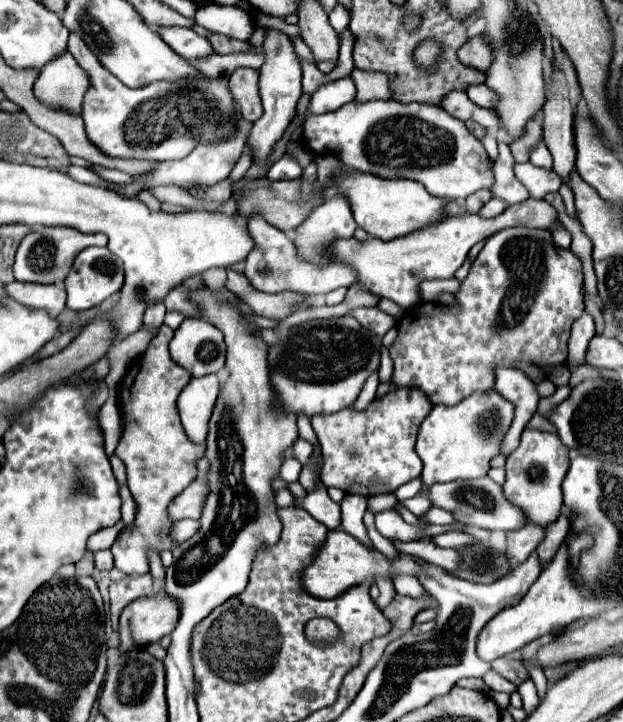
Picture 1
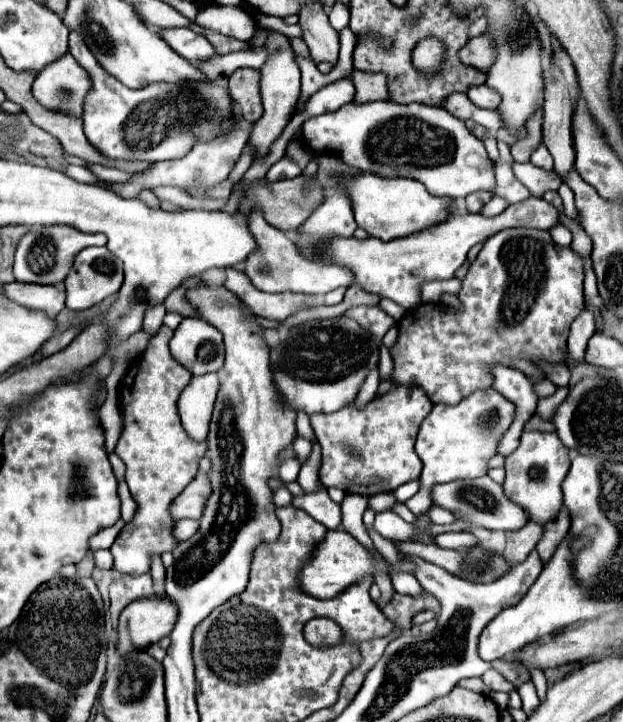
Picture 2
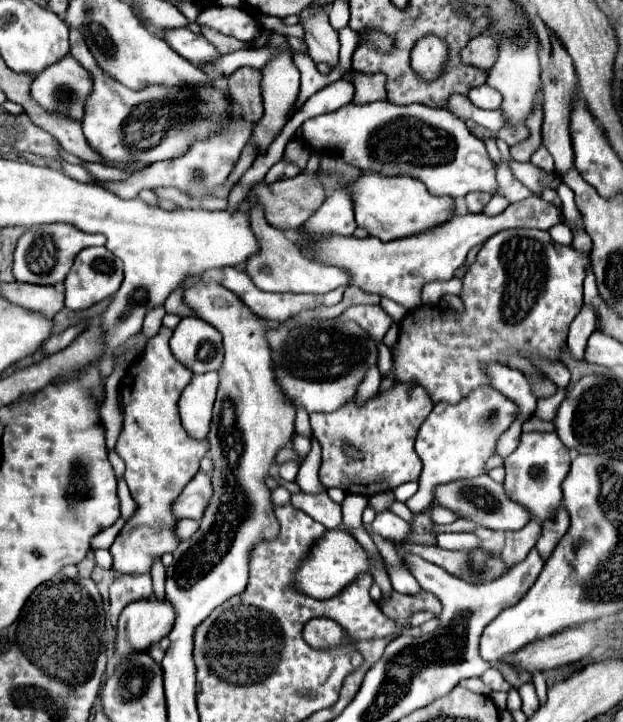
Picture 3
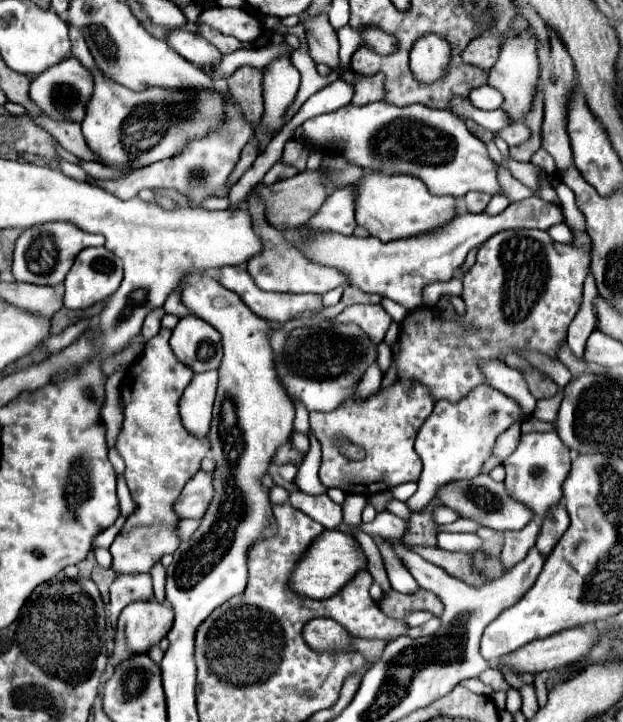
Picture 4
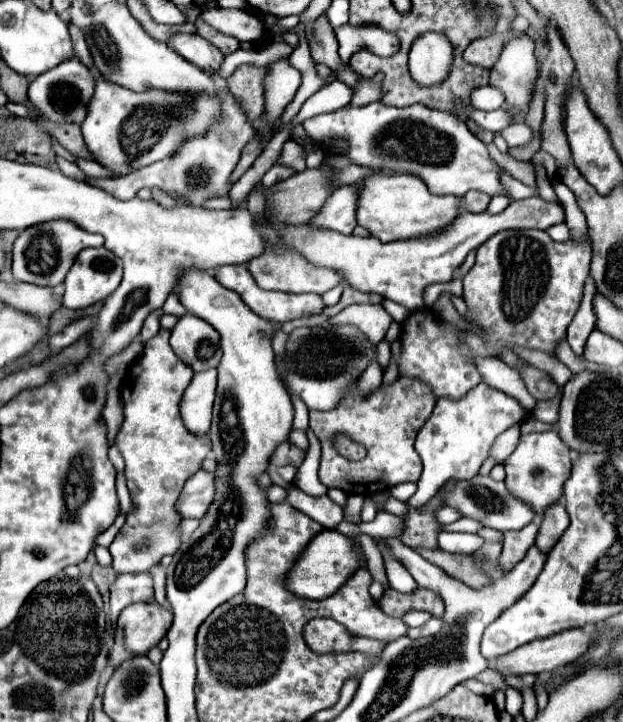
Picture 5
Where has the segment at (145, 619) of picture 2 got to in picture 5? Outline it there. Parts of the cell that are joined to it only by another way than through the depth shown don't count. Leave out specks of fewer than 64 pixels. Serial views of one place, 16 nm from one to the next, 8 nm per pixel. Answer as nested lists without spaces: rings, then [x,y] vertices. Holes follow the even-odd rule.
[[[148,602],[124,608],[118,618],[116,642],[110,654],[112,668],[130,656],[146,654],[166,636],[168,626],[172,626],[172,610],[168,606]]]

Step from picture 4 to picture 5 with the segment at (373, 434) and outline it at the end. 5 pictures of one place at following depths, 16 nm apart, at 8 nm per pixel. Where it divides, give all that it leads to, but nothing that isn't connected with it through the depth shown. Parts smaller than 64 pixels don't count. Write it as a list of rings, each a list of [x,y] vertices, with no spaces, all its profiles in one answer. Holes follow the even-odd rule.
[[[398,378],[390,386],[380,386],[368,398],[362,398],[354,386],[350,394],[330,412],[310,412],[310,428],[322,442],[322,460],[318,476],[327,488],[341,487],[348,494],[370,496],[388,490],[400,482],[418,482],[422,460],[414,450],[414,440],[422,424],[434,410],[434,394],[420,380]],[[350,436],[366,448],[366,458],[350,462],[336,452],[334,438]]]

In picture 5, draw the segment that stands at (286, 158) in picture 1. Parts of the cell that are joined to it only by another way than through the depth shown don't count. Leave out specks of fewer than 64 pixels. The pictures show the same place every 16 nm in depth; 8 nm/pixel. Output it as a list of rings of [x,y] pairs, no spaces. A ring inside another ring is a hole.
[[[274,164],[274,166],[264,174],[262,184],[270,188],[270,186],[274,186],[276,182],[280,182],[280,180],[284,180],[284,178],[290,178],[290,176],[294,176],[294,174],[296,174],[294,168],[288,168],[288,166],[284,166],[284,164]]]

